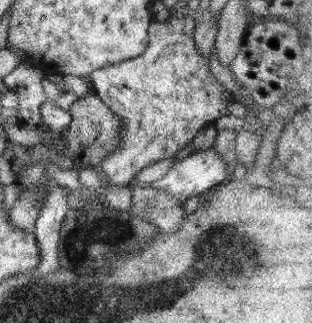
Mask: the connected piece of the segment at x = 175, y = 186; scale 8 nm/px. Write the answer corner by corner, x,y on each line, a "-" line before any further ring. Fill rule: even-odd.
205,148
201,152
193,152
193,154
186,156
180,161
176,161
161,180
156,180
150,183
149,186
171,193
173,200
179,202
179,205
182,206
191,196
198,194
204,197
217,185
224,183
229,178
227,170
225,170
225,162
221,160
221,156
213,148

